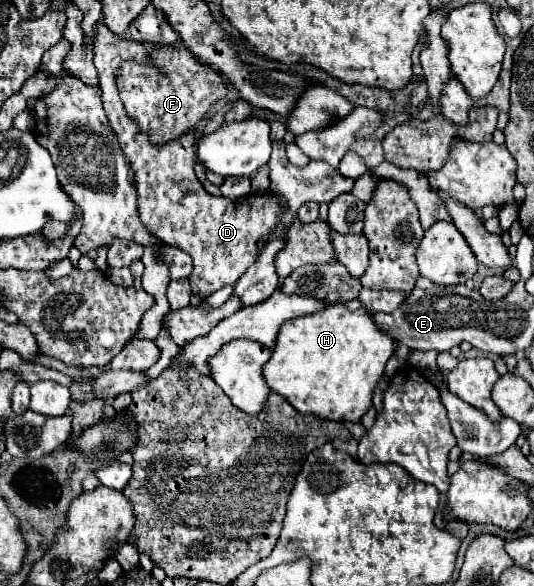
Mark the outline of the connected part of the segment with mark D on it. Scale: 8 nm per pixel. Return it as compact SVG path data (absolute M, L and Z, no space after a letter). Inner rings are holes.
M100 22L96 26L94 40L94 66L100 78L98 86L102 90L106 118L110 122L110 128L116 132L118 142L134 170L134 182L138 192L138 216L142 224L164 244L180 248L192 256L194 272L190 274L190 284L196 294L208 296L226 284L234 286L236 280L248 270L248 266L254 264L258 256L256 240L268 238L268 232L276 226L276 220L280 220L284 212L284 204L272 194L250 194L242 198L240 204L224 196L210 196L194 174L196 162L190 160L196 158L196 128L188 130L172 142L166 142L160 148L150 144L148 134L142 132L140 126L126 114L124 104L118 98L118 88L114 82L116 72L120 64L128 60L148 64L150 52L140 42L112 34L104 26L104 22Z

